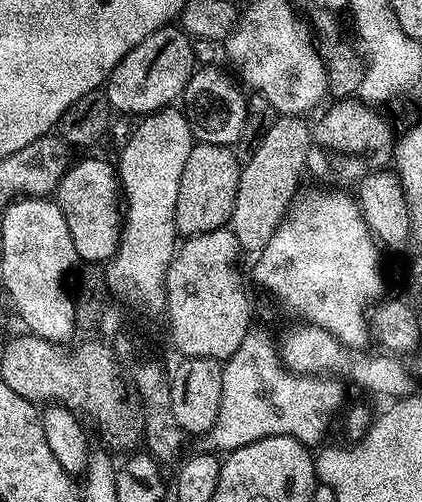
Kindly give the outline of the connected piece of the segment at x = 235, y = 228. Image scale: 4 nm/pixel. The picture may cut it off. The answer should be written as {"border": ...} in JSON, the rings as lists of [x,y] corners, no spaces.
{"border":[[[294,114],[274,118],[271,127],[258,141],[251,159],[242,164],[228,228],[244,252],[260,252],[290,212],[301,175],[303,177],[306,172],[306,157],[311,143],[312,130],[304,121],[302,116]]]}

